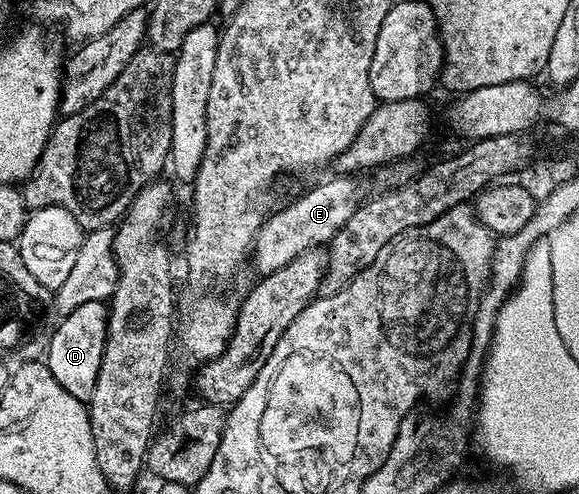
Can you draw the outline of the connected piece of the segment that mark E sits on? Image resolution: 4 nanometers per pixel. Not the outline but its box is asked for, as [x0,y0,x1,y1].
[252,176,360,275]

